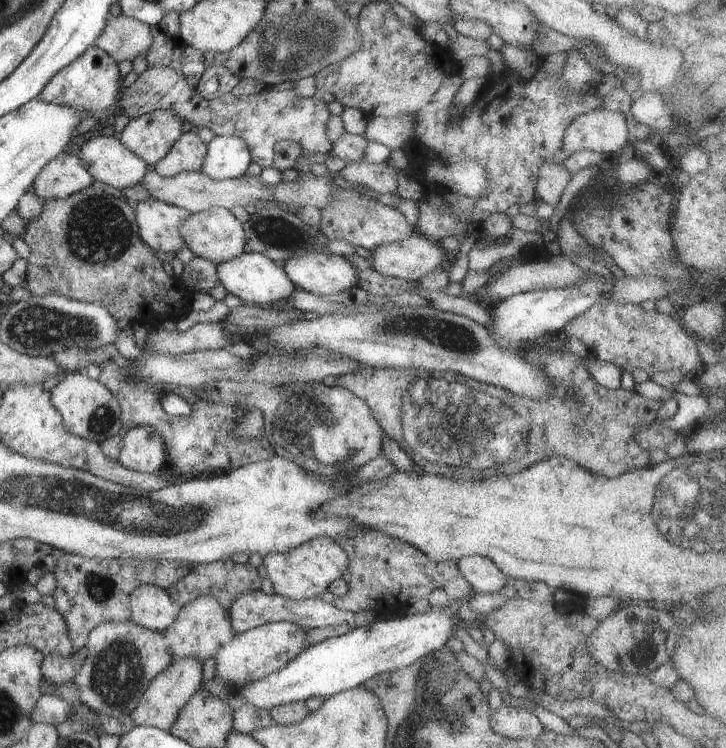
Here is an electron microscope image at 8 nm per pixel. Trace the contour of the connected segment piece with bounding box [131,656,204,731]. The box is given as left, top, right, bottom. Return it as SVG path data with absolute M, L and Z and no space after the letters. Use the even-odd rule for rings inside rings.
M187 656L174 658L160 674L157 674L144 691L140 702L131 712L132 718L137 725L156 727L165 731L174 724L180 710L190 700L190 697L202 688L202 668L204 662L198 657Z

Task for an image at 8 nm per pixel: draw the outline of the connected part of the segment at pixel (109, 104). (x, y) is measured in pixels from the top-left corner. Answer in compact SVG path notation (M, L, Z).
M95 44L89 46L75 61L64 66L52 76L38 93L37 98L47 103L73 106L83 110L87 116L94 116L104 122L110 114L117 114L116 102L118 102L118 63L107 52L98 48Z

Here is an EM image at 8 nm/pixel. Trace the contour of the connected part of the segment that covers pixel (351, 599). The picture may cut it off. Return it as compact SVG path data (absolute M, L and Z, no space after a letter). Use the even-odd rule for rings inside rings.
M364 529L359 533L345 537L342 535L336 542L347 552L349 565L346 567L342 578L349 586L348 592L342 597L335 597L333 605L341 611L353 613L372 610L379 615L379 619L393 619L403 616L411 608L414 600L428 599L430 593L443 586L453 578L460 577L458 561L433 561L427 554L411 544L398 541L394 537L382 534L374 529Z

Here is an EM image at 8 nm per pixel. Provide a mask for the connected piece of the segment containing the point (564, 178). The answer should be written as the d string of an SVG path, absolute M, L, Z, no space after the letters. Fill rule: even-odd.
M544 161L539 168L535 186L537 199L556 207L562 196L562 190L566 188L572 176L573 174L567 171L562 163Z

